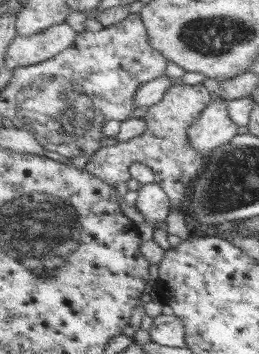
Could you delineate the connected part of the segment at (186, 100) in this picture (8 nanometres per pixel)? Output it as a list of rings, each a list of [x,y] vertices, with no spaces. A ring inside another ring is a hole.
[[[174,83],[158,104],[148,107],[142,118],[147,122],[147,131],[140,136],[131,138],[126,143],[105,146],[97,150],[95,155],[85,164],[86,170],[93,173],[106,184],[118,186],[120,182],[131,179],[129,168],[135,162],[152,168],[155,174],[155,183],[162,187],[169,197],[171,211],[165,220],[167,234],[179,236],[182,240],[191,234],[186,229],[181,204],[189,198],[189,188],[194,180],[204,170],[206,156],[198,152],[189,144],[189,126],[198,118],[198,115],[212,102],[210,91],[203,83],[196,85],[177,85]]]

